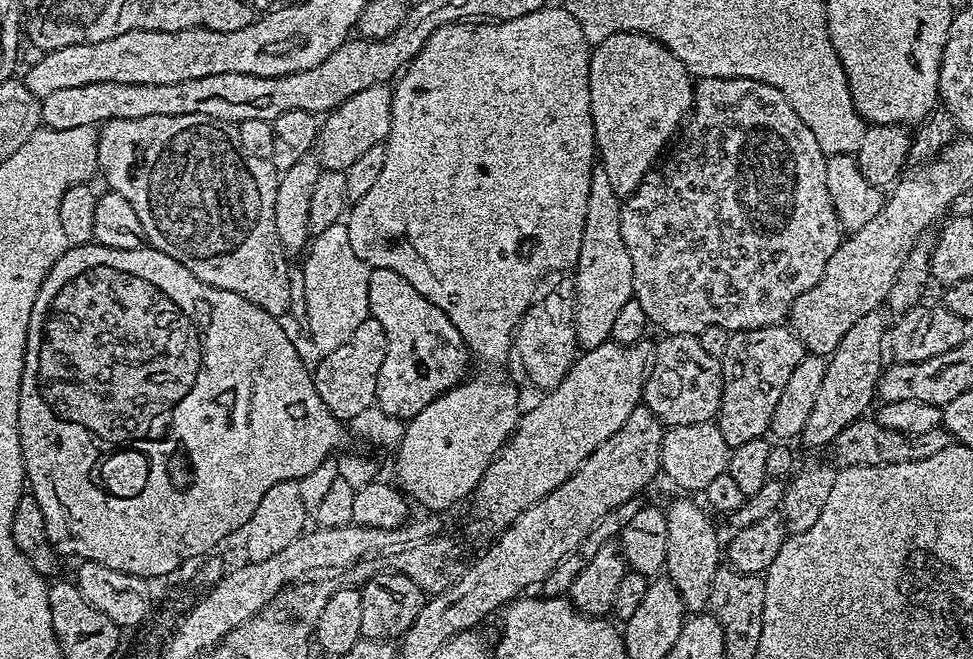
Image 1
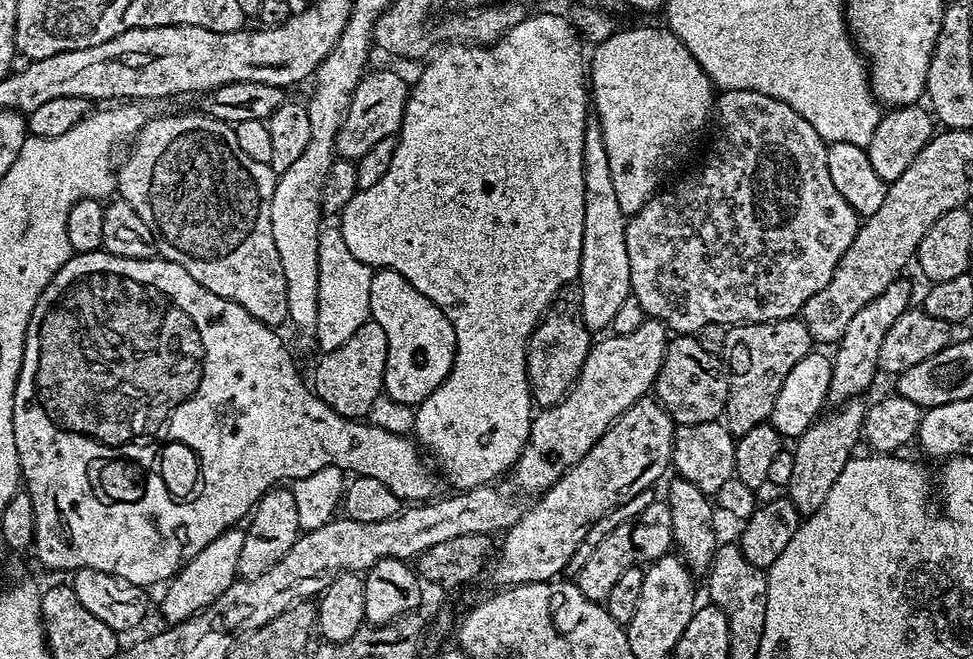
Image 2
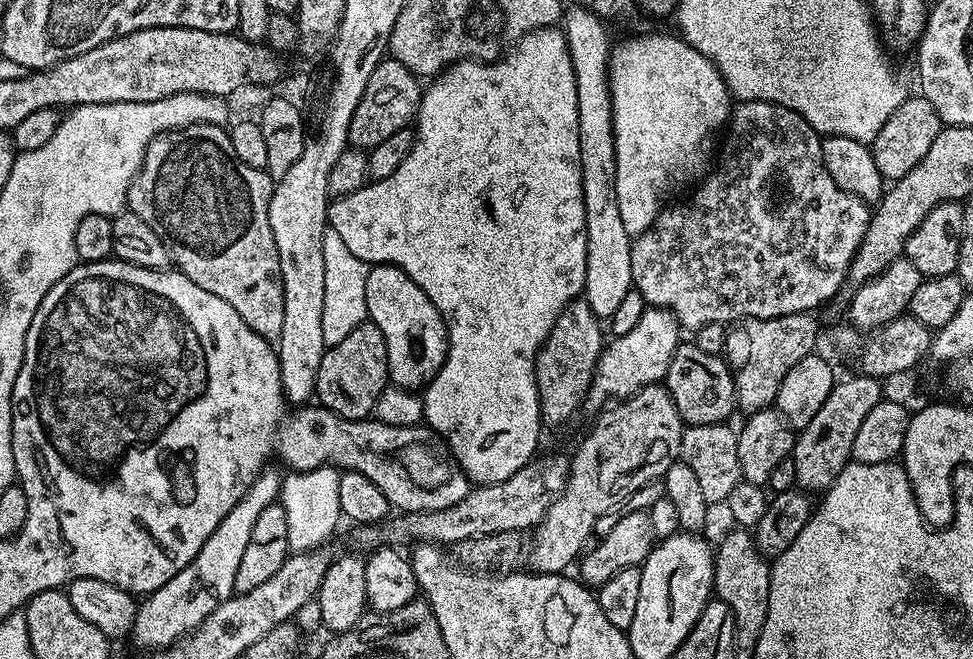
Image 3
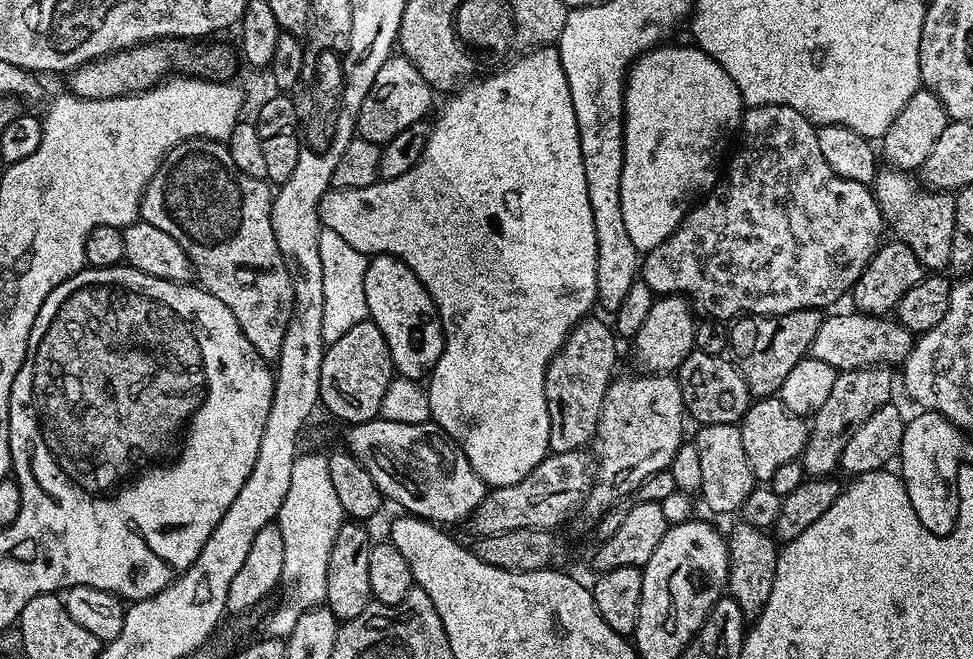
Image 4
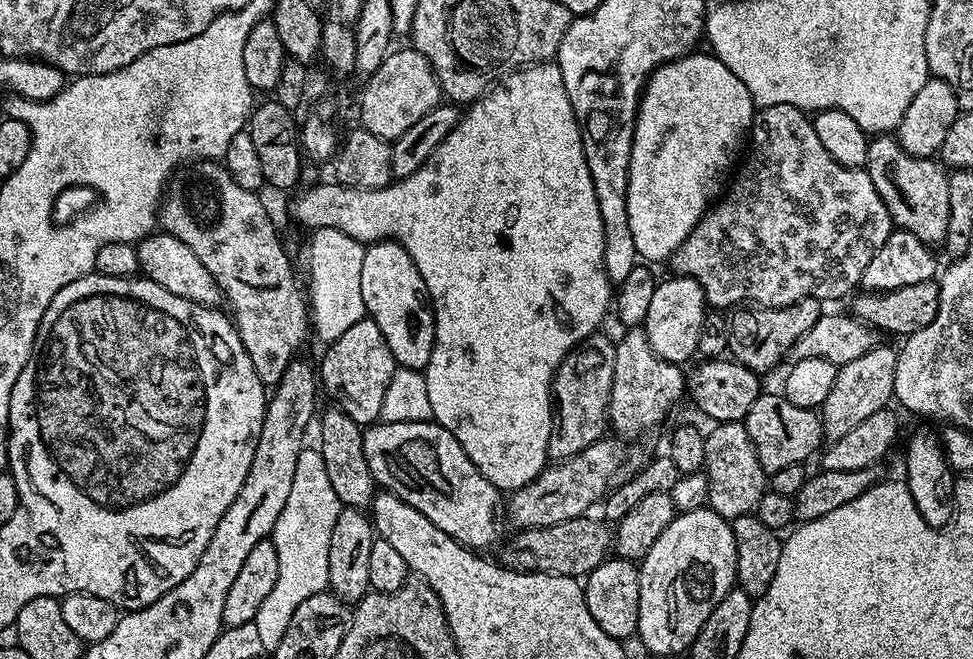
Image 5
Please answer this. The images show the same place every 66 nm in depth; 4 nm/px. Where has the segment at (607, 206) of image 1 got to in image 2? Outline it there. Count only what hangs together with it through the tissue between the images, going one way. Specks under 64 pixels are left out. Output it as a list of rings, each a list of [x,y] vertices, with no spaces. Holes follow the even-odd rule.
[[[589,123],[584,135],[584,237],[578,277],[578,303],[586,326],[596,334],[611,329],[614,313],[621,308],[622,302],[626,302],[632,290],[630,258],[626,254],[625,223],[626,215],[618,206],[617,195],[614,194],[609,155],[606,154],[602,130],[598,123]]]

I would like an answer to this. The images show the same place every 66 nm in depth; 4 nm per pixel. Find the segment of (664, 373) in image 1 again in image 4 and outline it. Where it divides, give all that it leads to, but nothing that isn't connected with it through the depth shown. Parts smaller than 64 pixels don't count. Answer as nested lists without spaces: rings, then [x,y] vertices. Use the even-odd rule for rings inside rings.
[[[692,351],[678,370],[685,413],[697,420],[697,425],[734,424],[743,420],[750,403],[750,393],[735,363],[724,356]]]

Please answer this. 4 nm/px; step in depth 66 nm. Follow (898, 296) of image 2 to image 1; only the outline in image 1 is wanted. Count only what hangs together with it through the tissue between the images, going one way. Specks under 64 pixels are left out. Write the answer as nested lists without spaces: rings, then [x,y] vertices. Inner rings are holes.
[[[880,310],[866,314],[866,318],[858,318],[858,322],[850,326],[846,338],[842,338],[831,356],[827,357],[826,374],[822,377],[822,386],[818,389],[810,419],[798,438],[799,443],[804,443],[808,448],[831,445],[835,436],[842,434],[846,426],[861,419],[867,413],[864,411],[871,406],[872,399],[877,399],[880,374],[886,364],[886,348],[880,343],[883,340],[885,343],[886,333],[890,328],[890,320],[887,318],[889,319]]]

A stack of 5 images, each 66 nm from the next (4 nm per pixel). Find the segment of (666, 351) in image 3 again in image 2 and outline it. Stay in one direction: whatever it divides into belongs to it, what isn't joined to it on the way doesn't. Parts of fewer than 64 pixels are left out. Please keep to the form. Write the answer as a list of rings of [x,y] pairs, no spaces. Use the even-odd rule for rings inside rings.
[[[646,318],[630,334],[608,334],[600,339],[588,351],[571,392],[553,408],[533,415],[528,444],[514,465],[522,491],[543,494],[553,488],[623,412],[653,391],[670,339],[669,329],[660,320]]]

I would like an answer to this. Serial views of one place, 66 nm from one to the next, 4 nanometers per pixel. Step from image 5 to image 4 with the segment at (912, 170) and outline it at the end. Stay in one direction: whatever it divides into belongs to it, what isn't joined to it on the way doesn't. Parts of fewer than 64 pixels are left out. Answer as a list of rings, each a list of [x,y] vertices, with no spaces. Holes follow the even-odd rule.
[[[884,166],[877,171],[874,195],[887,227],[895,239],[900,240],[922,262],[926,270],[944,270],[950,265],[950,246],[954,246],[955,195],[948,190],[916,192],[915,175],[899,168]]]

